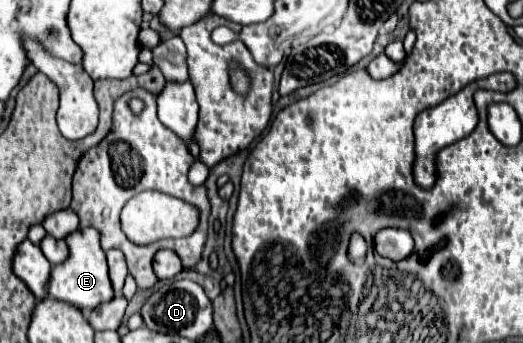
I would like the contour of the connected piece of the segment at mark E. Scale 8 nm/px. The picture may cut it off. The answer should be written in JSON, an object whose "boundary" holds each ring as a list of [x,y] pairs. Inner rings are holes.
{"boundary":[[[76,230],[66,238],[70,246],[70,258],[62,266],[54,266],[50,274],[50,286],[48,294],[50,298],[56,298],[60,302],[68,302],[76,306],[78,310],[94,310],[104,302],[110,302],[114,298],[114,288],[108,278],[108,264],[104,250],[100,248],[100,238],[96,230]]]}

